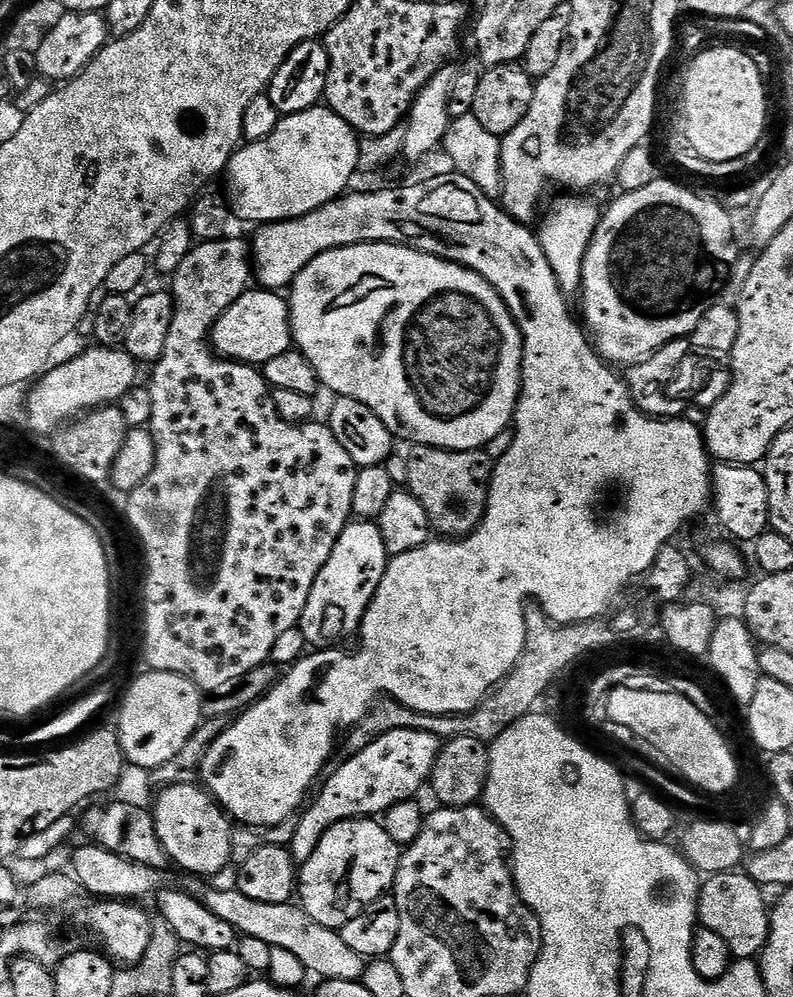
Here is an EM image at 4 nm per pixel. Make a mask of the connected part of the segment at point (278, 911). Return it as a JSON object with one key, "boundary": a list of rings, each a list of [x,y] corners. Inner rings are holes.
{"boundary":[[[232,886],[225,892],[220,888],[208,888],[202,893],[202,899],[210,914],[218,914],[222,922],[230,922],[240,936],[259,938],[272,948],[294,954],[302,966],[306,966],[308,973],[313,977],[320,976],[321,981],[360,980],[363,977],[365,957],[357,954],[351,946],[346,946],[337,929],[314,922],[314,918],[310,918],[299,903],[254,902],[254,898],[246,898],[246,894]]]}

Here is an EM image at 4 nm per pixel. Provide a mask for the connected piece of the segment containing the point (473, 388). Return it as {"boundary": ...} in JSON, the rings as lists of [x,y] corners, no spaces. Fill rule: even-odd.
{"boundary":[[[351,244],[345,248],[335,248],[329,252],[318,254],[318,258],[314,258],[309,264],[296,275],[296,280],[290,285],[290,293],[287,297],[289,322],[292,327],[293,345],[308,359],[309,366],[316,372],[317,378],[325,389],[336,392],[337,397],[345,396],[346,398],[354,398],[354,402],[362,402],[362,406],[370,406],[370,410],[374,410],[374,414],[378,414],[378,418],[382,418],[382,422],[392,432],[393,437],[397,441],[413,440],[411,443],[416,446],[425,448],[445,448],[451,452],[475,452],[477,450],[487,449],[488,444],[494,438],[505,435],[513,427],[516,418],[516,403],[520,400],[520,383],[522,382],[522,362],[524,361],[524,339],[518,330],[518,326],[514,322],[514,318],[510,314],[510,310],[506,306],[506,302],[502,302],[502,298],[494,290],[494,286],[490,286],[490,282],[486,282],[486,278],[482,278],[474,270],[463,268],[461,264],[455,264],[449,260],[443,260],[437,256],[431,256],[425,252],[419,252],[417,248],[410,248],[407,244]]]}

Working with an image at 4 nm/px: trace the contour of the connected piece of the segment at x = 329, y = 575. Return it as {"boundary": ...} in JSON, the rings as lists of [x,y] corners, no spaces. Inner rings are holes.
{"boundary":[[[357,519],[344,527],[338,542],[334,542],[334,550],[330,550],[330,558],[326,558],[326,566],[322,566],[318,578],[314,578],[314,590],[310,590],[310,598],[306,598],[306,610],[302,610],[298,625],[313,649],[331,649],[339,645],[336,643],[343,636],[355,637],[359,633],[378,582],[382,582],[382,574],[386,574],[389,559],[379,523]]]}

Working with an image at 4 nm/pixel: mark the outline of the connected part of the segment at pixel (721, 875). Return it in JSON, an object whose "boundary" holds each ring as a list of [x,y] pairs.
{"boundary":[[[744,870],[717,872],[703,881],[698,901],[699,923],[720,935],[736,960],[759,957],[768,942],[770,904],[764,901],[764,892],[765,889],[754,883]]]}

